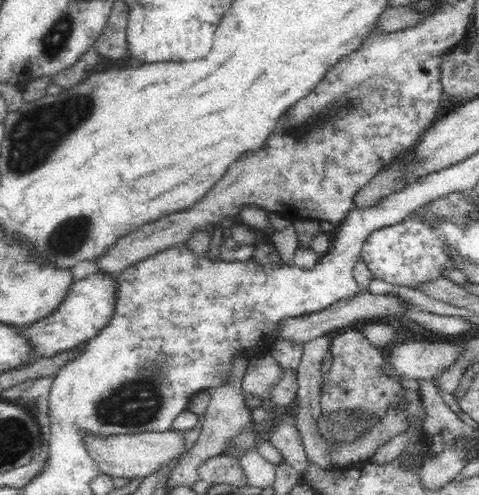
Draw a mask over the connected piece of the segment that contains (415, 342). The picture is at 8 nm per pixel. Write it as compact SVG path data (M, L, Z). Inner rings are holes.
M407 338L401 344L397 344L393 349L383 352L383 363L381 375L387 376L394 382L401 380L430 379L435 381L443 371L447 371L459 357L461 352L461 342L431 342L431 340L421 340L421 338ZM390 363L391 365L386 365Z

